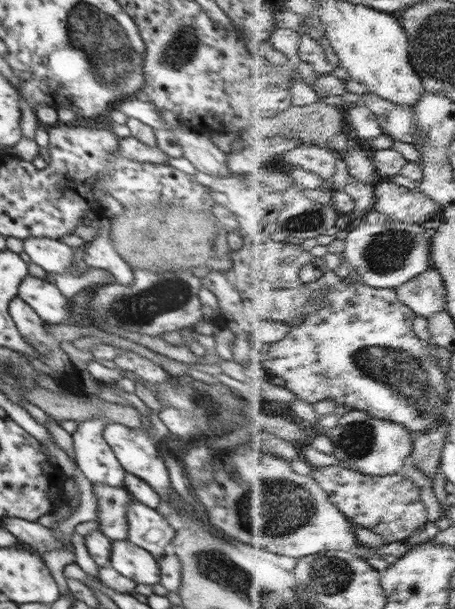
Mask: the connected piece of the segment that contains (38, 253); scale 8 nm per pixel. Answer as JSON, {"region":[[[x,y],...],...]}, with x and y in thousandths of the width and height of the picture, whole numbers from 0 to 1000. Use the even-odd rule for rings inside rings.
{"region":[[[68,389],[53,394],[53,412],[73,432],[84,433],[103,448],[134,450],[156,445],[160,407],[130,392]]]}

